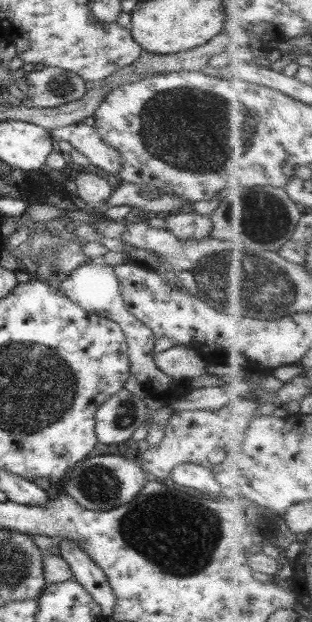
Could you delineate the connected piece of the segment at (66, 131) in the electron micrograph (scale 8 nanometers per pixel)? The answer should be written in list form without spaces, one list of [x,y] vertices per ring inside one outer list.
[[[82,122],[71,123],[49,132],[55,143],[59,140],[67,141],[74,151],[85,156],[91,164],[91,169],[101,174],[115,175],[121,170],[121,155],[111,149],[91,126]]]

